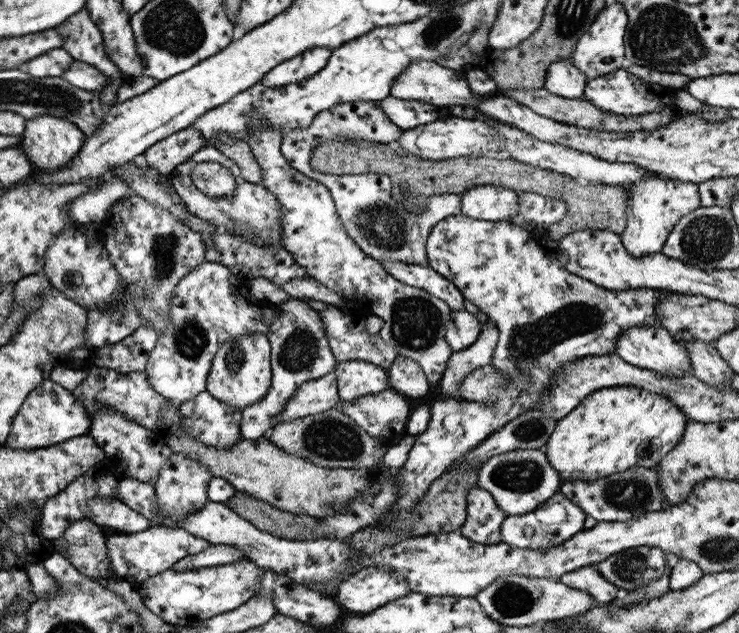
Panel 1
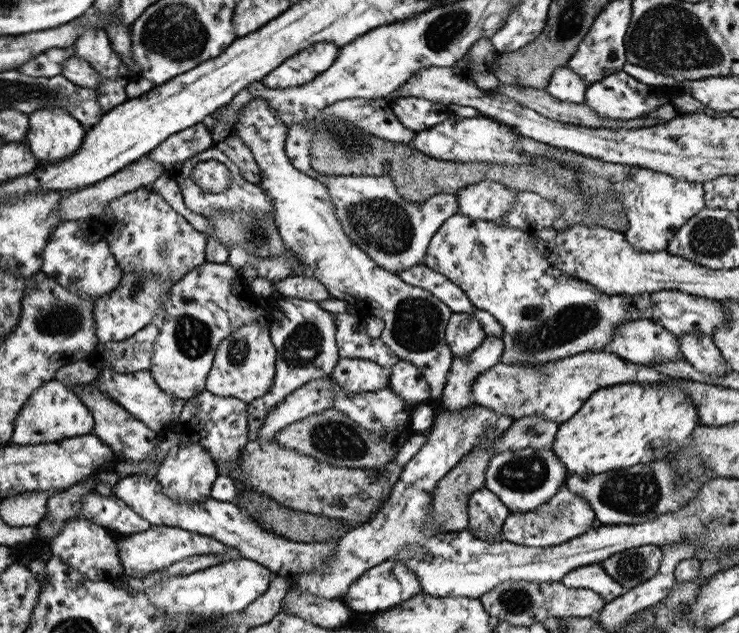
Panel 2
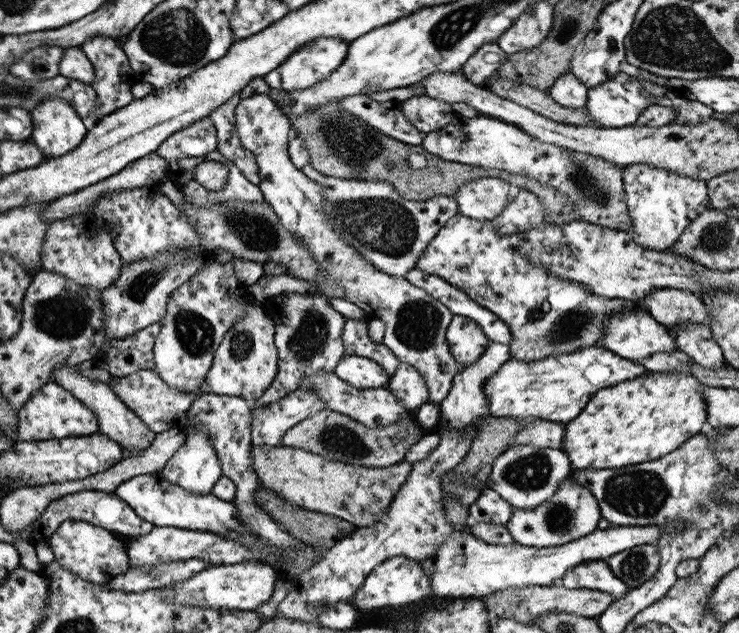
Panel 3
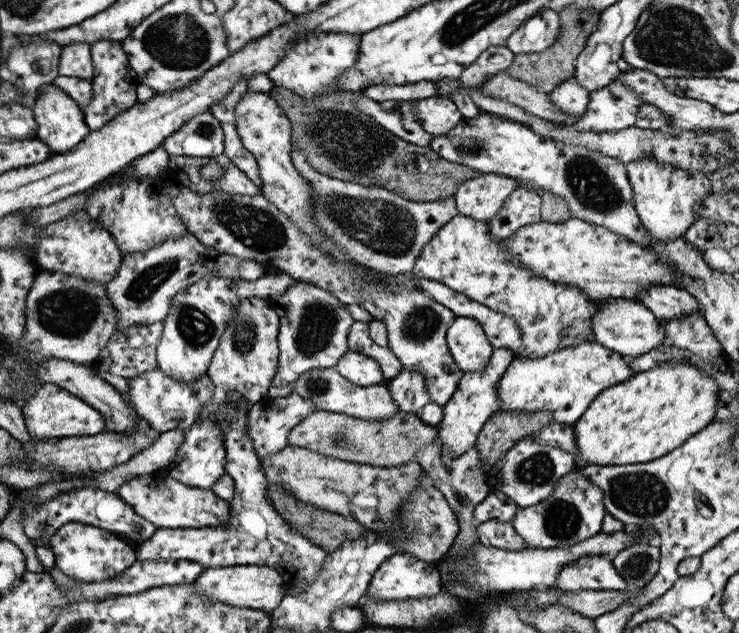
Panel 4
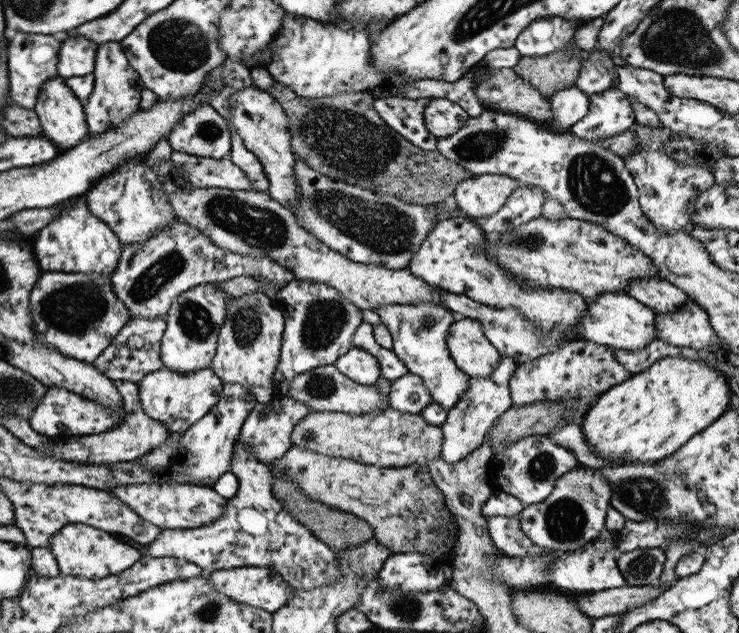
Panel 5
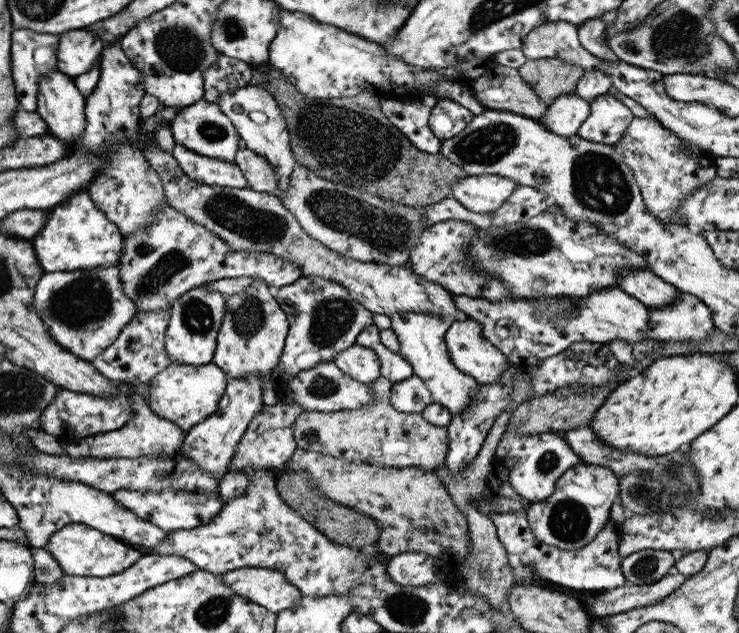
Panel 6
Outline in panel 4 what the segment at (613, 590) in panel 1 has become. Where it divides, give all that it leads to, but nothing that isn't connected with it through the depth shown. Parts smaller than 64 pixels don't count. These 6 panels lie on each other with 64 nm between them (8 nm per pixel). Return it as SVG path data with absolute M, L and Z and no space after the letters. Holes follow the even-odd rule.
M607 554L582 556L564 564L556 574L554 588L560 591L626 590L625 581L615 572Z

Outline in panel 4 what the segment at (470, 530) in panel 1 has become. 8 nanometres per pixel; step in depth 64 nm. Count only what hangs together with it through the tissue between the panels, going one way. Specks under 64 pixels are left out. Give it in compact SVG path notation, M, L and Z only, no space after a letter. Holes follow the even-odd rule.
M492 487L488 495L474 506L472 518L479 523L495 518L501 522L510 522L517 509L518 506L510 498Z

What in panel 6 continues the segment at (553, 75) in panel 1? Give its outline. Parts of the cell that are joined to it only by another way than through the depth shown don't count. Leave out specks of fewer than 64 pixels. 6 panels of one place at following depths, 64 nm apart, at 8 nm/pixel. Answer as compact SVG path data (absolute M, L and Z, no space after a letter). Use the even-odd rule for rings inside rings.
M574 92L560 94L547 107L545 114L539 120L547 132L563 138L577 136L578 126L589 114L589 102L578 97Z

